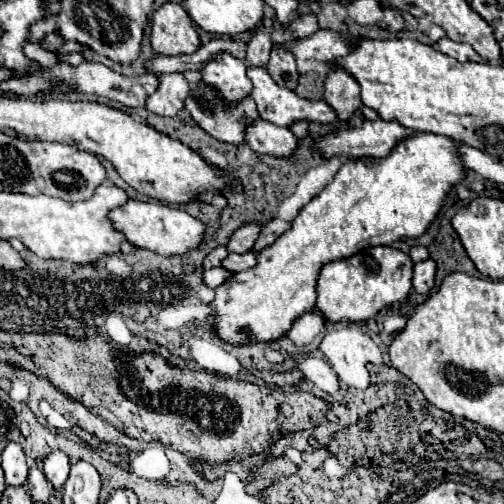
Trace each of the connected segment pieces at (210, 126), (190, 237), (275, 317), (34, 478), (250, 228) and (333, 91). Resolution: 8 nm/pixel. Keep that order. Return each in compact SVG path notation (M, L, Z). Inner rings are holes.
M200 82L198 86L194 86L188 94L188 100L184 100L184 108L190 112L192 120L206 132L210 134L212 138L216 140L222 140L222 142L230 142L230 144L240 144L244 142L244 128L248 122L256 120L258 118L258 112L256 112L256 102L246 96L244 100L240 102L228 102L224 100L216 88Z
M128 200L120 208L114 208L112 212L108 212L108 222L112 224L112 228L122 232L124 238L130 244L158 252L162 256L184 254L184 252L196 248L202 240L202 234L204 234L202 222L198 222L196 218L186 214L182 208L168 206L168 204L162 204L162 202Z
M418 132L402 140L386 158L346 162L334 180L300 210L292 228L258 254L254 268L236 272L216 288L212 308L218 336L230 344L276 340L290 330L294 318L314 308L316 280L324 264L350 258L370 246L390 246L400 238L422 236L452 184L464 178L456 146L458 142L446 136Z
M30 460L30 476L28 476L26 486L34 502L48 502L52 496L52 484L48 482L48 478L44 476L44 472L38 468L34 460Z
M248 222L248 224L240 226L232 234L232 238L228 242L228 250L230 252L236 252L236 254L242 254L242 252L250 250L254 246L254 242L258 240L260 232L262 232L262 224L260 222Z
M336 66L326 78L324 100L338 112L338 118L350 120L350 116L362 106L360 84L350 72Z

